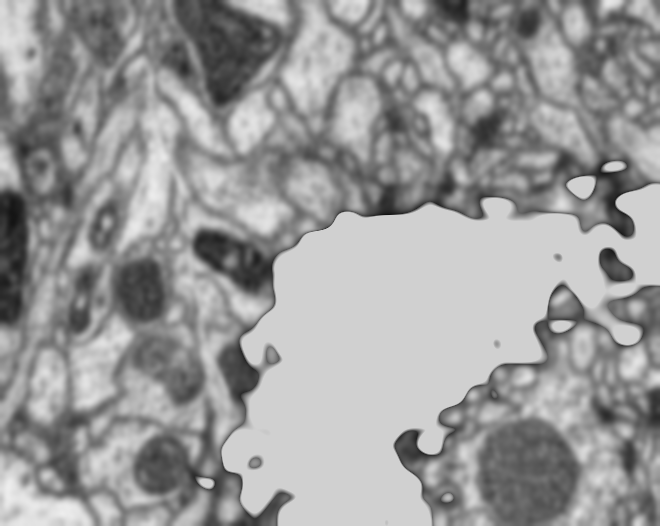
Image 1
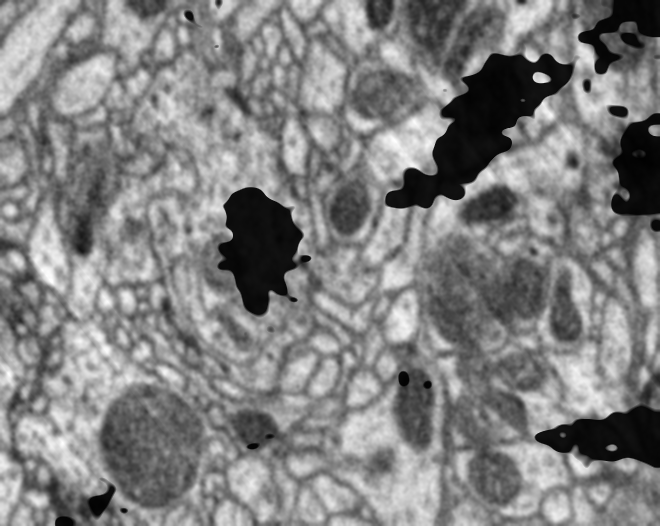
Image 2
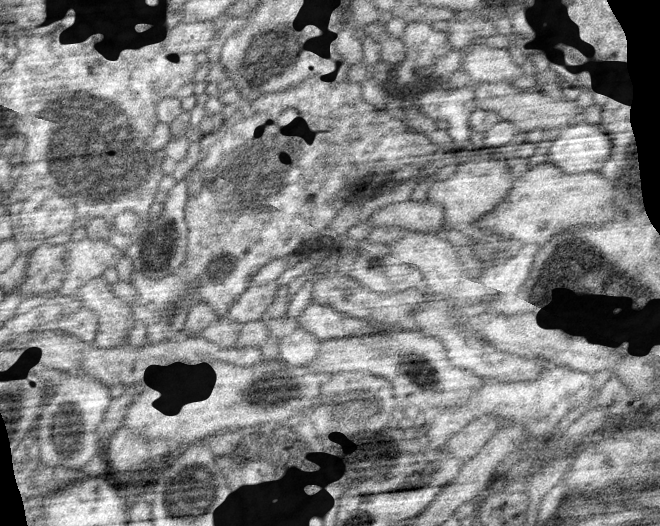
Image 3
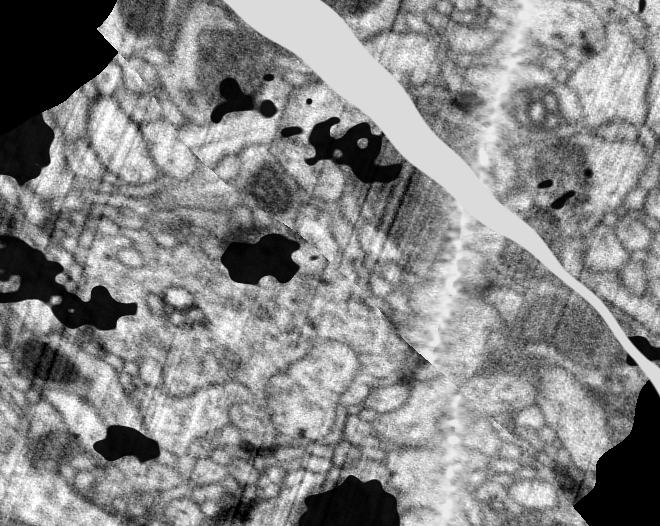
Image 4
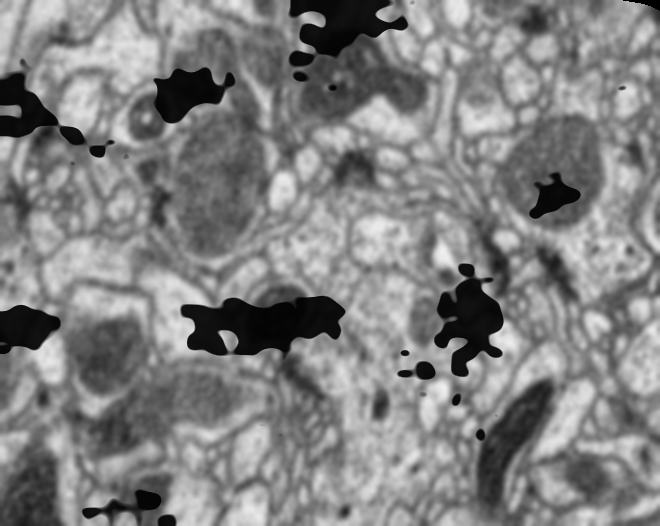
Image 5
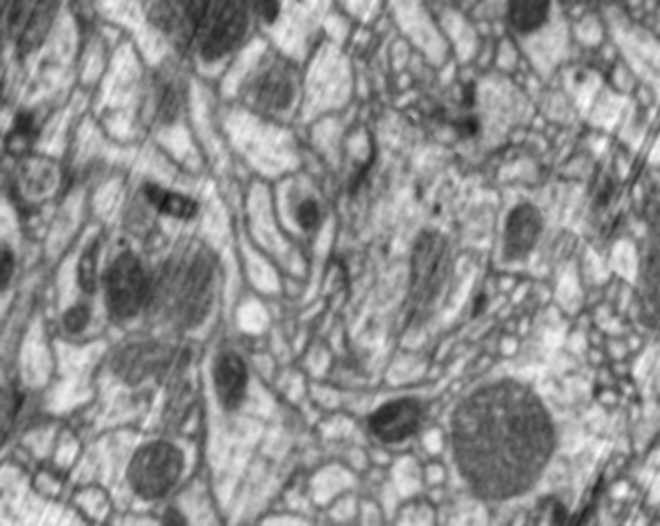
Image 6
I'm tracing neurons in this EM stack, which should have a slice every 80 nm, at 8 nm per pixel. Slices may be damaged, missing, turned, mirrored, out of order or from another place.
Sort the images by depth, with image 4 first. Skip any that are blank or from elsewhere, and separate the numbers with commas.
4, 5, 2, 6, 3, 1

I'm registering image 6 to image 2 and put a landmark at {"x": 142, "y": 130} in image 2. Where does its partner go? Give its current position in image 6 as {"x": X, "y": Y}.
{"x": 527, "y": 140}

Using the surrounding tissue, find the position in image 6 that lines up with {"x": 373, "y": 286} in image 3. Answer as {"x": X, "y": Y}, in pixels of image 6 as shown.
{"x": 291, "y": 230}

